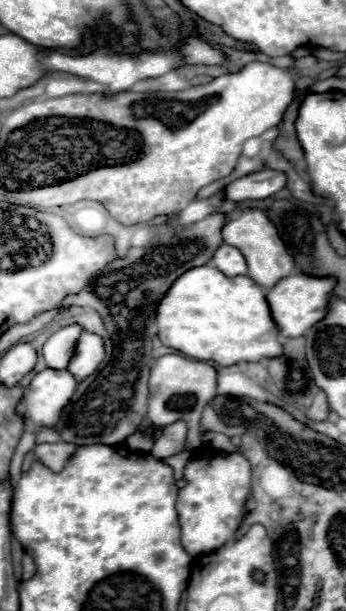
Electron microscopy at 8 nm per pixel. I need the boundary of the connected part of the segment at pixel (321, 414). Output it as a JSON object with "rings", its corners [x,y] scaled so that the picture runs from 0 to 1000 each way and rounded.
{"rings":[[[922,640],[922,646],[910,650],[910,660],[899,663],[899,669],[893,669],[893,682],[899,686],[910,686],[910,689],[939,689],[945,682],[951,682],[951,660],[945,660],[945,650],[939,650],[939,643],[934,640]]]}

